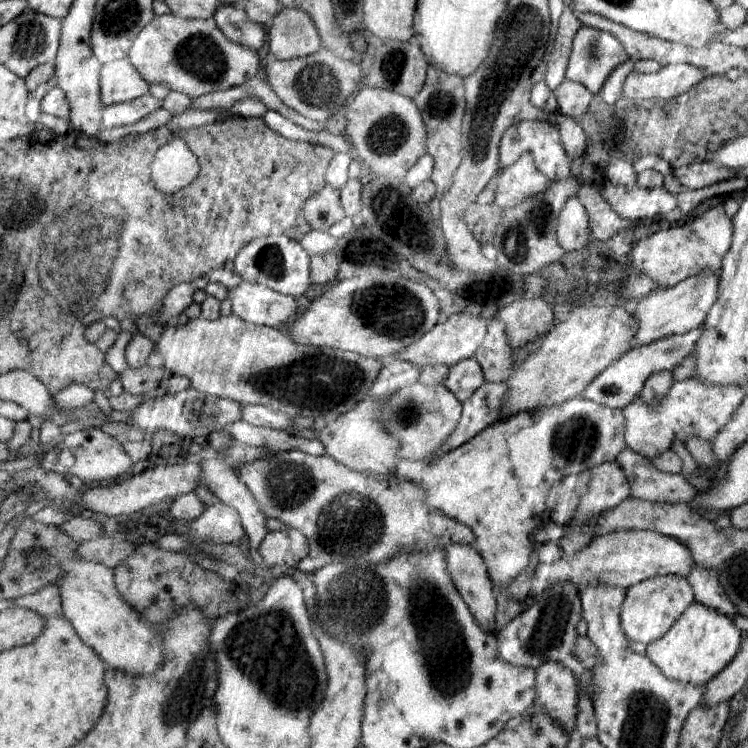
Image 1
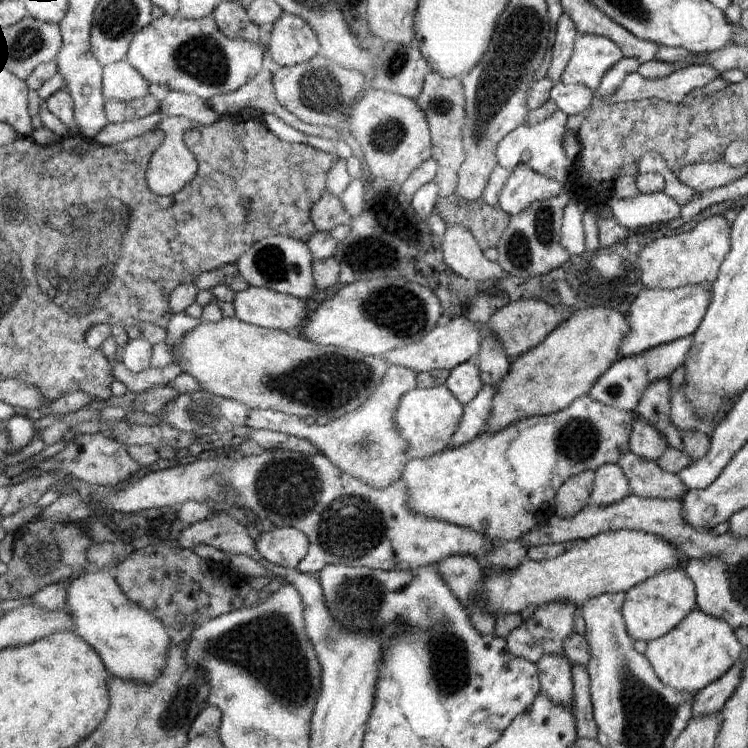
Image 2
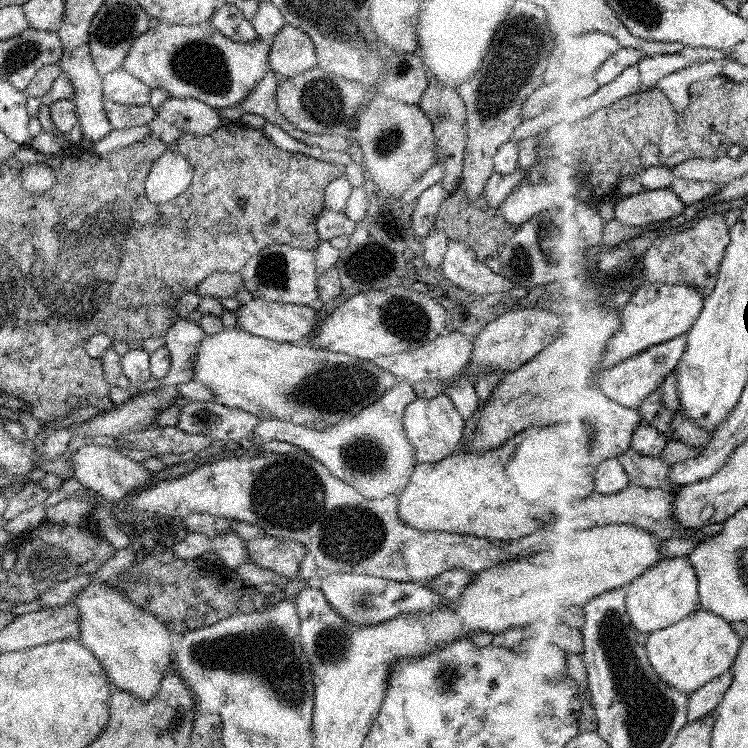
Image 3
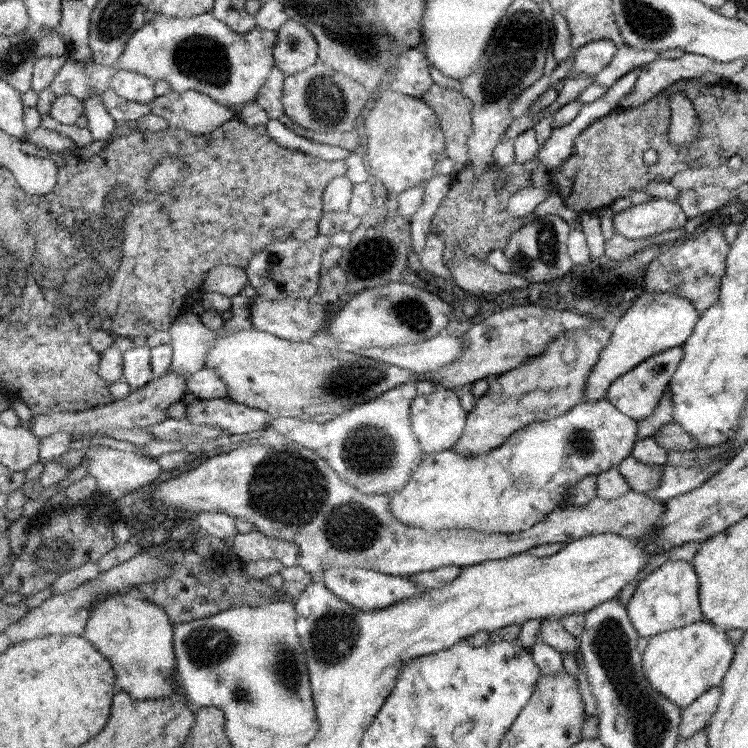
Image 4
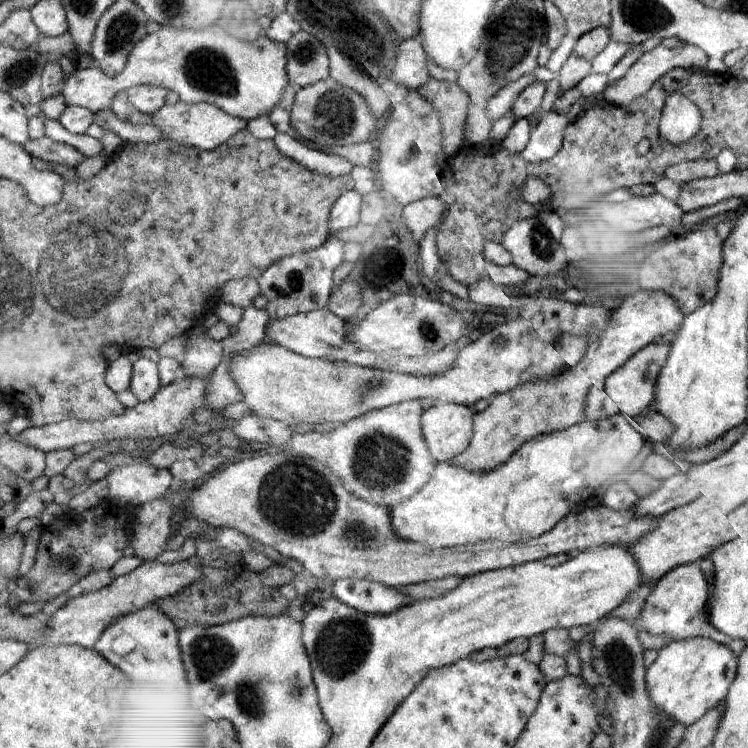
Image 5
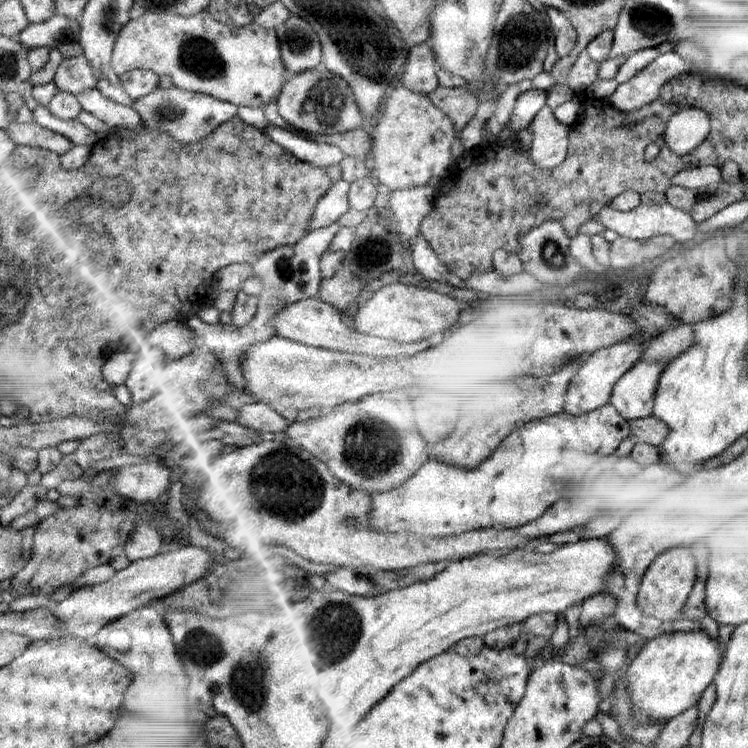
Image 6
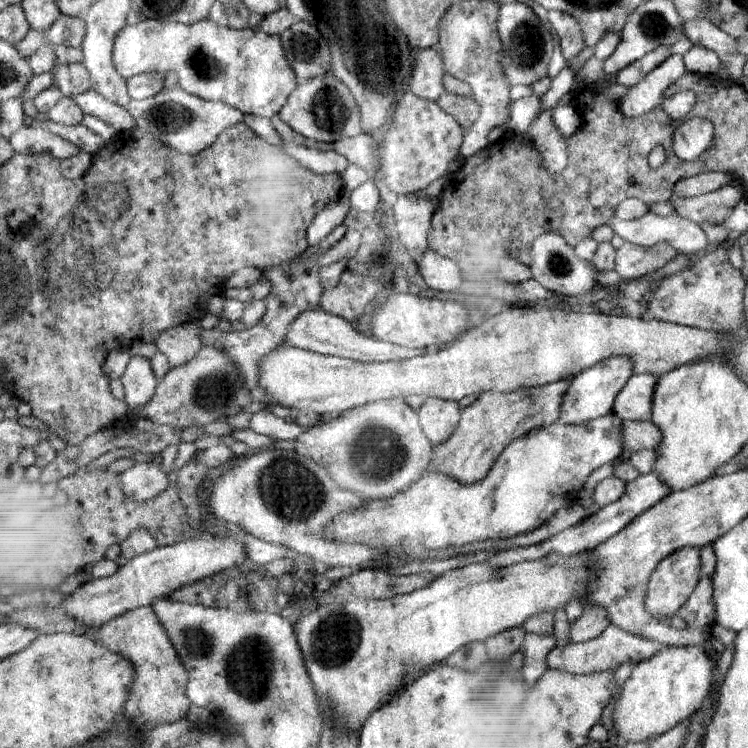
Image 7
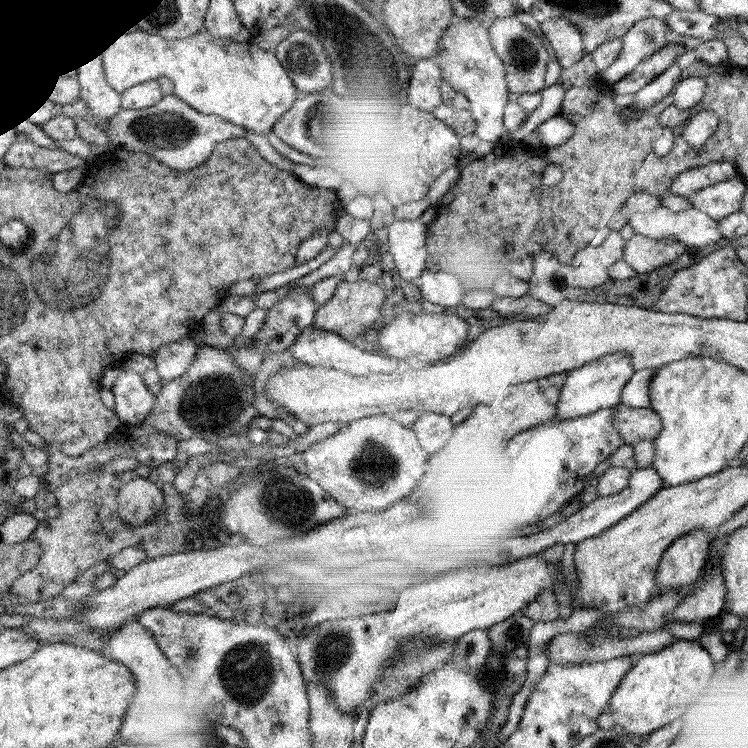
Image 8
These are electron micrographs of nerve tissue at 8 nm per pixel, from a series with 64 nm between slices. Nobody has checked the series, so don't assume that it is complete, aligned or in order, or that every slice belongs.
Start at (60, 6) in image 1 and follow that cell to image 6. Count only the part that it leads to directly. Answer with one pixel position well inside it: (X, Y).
(39, 2)

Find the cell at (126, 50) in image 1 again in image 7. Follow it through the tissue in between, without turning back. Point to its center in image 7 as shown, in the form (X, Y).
(108, 16)

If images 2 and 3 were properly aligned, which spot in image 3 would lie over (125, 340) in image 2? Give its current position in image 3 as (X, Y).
(125, 347)

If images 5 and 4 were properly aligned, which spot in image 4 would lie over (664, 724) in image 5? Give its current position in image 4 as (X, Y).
(656, 714)

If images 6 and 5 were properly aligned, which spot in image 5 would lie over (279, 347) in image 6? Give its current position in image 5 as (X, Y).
(290, 362)

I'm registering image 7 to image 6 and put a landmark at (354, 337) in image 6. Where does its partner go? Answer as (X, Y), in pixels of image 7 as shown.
(357, 342)

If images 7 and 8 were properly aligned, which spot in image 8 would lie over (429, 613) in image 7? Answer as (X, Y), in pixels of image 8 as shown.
(435, 601)

